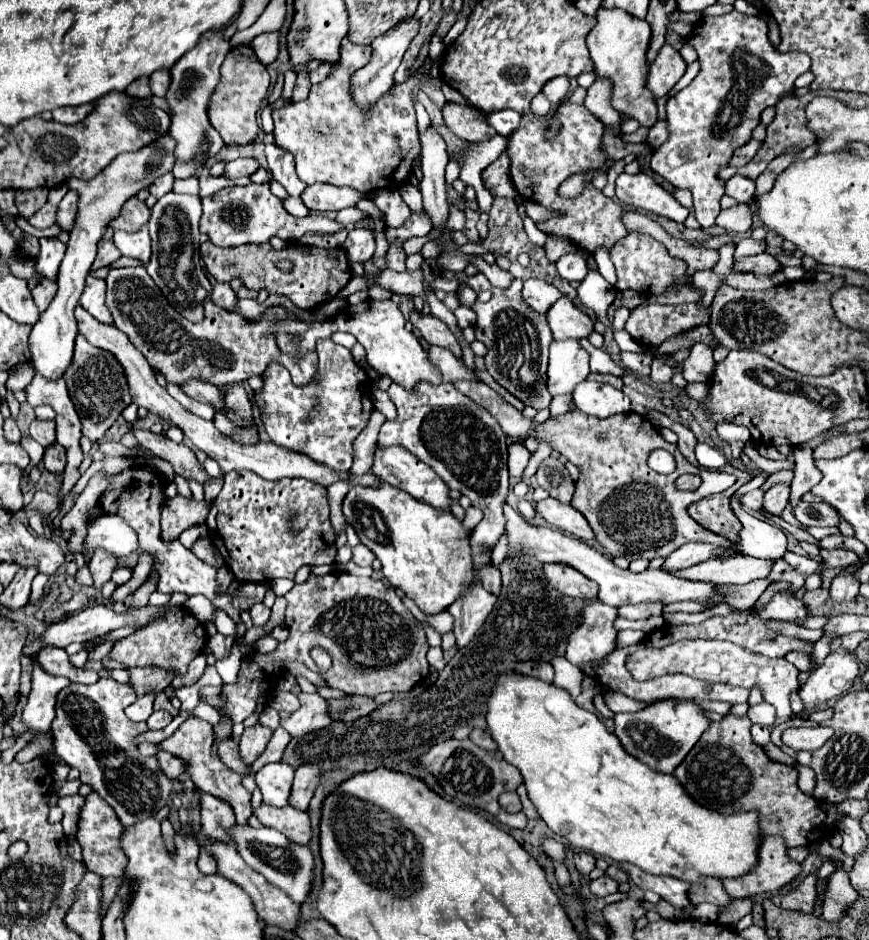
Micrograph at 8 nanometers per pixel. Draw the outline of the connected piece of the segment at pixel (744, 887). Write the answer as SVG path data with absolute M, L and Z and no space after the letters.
M765 837L759 847L757 869L753 869L747 877L723 881L723 887L735 899L753 897L759 893L775 893L787 887L801 873L801 863L793 861L787 851L789 847L785 845L783 837Z

